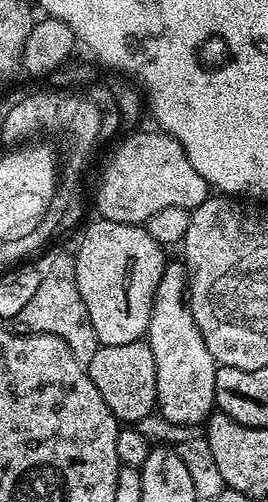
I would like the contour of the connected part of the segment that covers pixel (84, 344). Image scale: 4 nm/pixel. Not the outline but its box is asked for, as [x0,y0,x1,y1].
[16,251,99,365]

